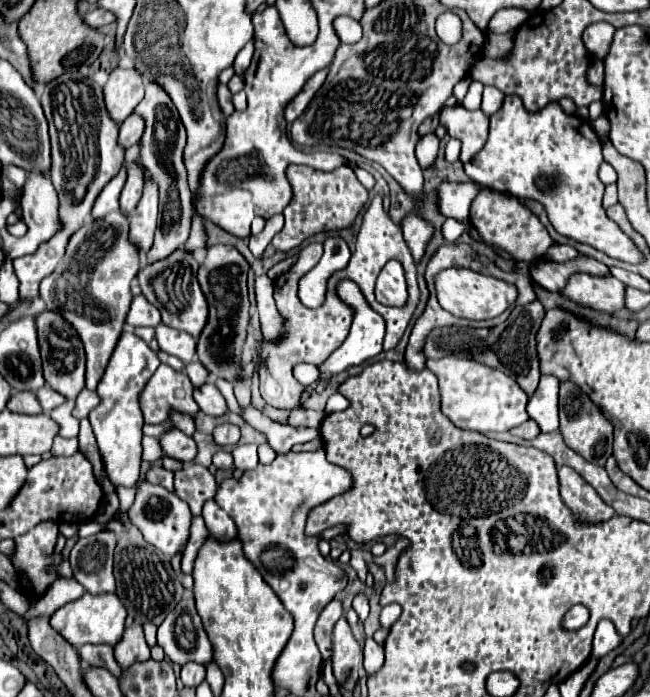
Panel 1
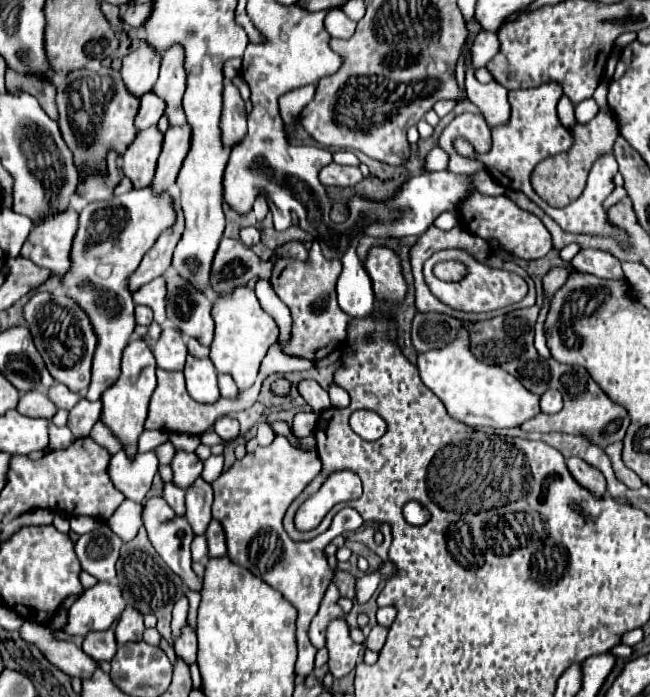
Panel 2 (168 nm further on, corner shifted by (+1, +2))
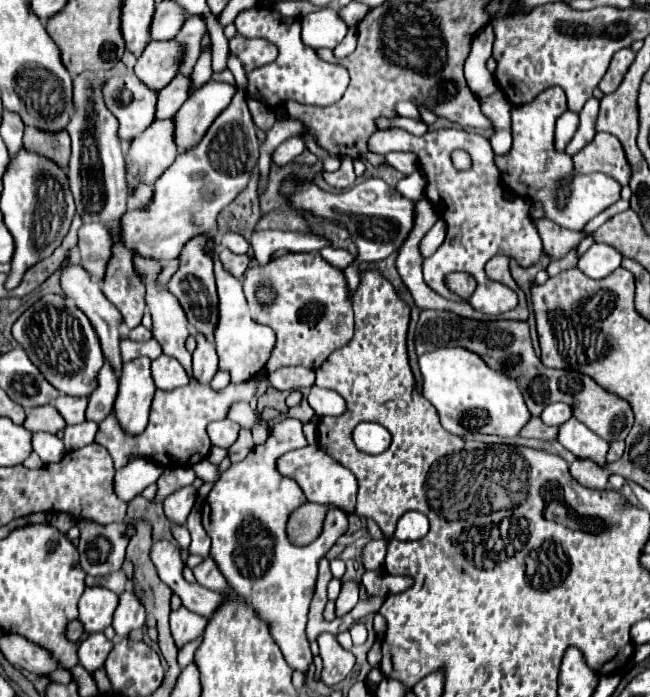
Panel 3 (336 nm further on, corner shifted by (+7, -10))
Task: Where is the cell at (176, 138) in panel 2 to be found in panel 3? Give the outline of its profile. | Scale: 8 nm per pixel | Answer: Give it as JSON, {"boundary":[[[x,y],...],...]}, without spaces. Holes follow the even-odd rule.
{"boundary":[[[210,80],[204,86],[200,86],[174,116],[176,118],[174,140],[178,148],[180,150],[194,148],[202,140],[214,118],[232,102],[234,94],[236,86],[226,82]]]}

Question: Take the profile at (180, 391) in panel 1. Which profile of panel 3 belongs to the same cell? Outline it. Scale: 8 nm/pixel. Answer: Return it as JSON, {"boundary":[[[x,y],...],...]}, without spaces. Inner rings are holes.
{"boundary":[[[252,378],[244,384],[228,384],[224,390],[212,390],[208,384],[198,384],[198,382],[176,388],[172,392],[158,390],[154,396],[154,402],[152,402],[150,422],[140,436],[123,434],[114,414],[110,414],[100,424],[96,442],[110,452],[110,456],[114,460],[114,468],[124,468],[124,464],[128,464],[130,458],[134,458],[134,456],[152,460],[154,464],[160,464],[164,468],[174,468],[174,464],[186,464],[186,468],[190,468],[192,464],[198,464],[200,460],[204,460],[212,448],[210,438],[206,434],[206,426],[212,420],[226,418],[226,414],[234,402],[238,402],[238,400],[250,402],[252,396],[264,394],[266,388],[268,388],[268,378],[264,378],[262,382],[256,382]]]}

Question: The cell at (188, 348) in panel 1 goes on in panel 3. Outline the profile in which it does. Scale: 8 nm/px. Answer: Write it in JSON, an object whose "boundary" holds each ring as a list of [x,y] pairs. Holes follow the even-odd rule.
{"boundary":[[[164,354],[152,362],[152,378],[160,390],[174,390],[190,384],[190,376],[184,366],[176,358]]]}

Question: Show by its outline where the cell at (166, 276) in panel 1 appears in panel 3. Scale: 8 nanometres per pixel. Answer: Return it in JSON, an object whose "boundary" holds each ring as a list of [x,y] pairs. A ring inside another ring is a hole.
{"boundary":[[[196,334],[196,342],[198,346],[192,354],[192,376],[200,384],[210,384],[210,380],[218,372],[216,348],[202,334]]]}

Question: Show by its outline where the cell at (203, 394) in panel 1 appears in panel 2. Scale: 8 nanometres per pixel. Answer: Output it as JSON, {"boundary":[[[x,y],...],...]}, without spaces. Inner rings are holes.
{"boundary":[[[188,356],[184,376],[186,376],[186,390],[196,402],[214,404],[214,400],[220,400],[216,370],[208,358],[198,360]]]}

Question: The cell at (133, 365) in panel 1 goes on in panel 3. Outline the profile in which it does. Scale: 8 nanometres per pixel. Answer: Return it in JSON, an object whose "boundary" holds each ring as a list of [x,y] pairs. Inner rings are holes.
{"boundary":[[[136,358],[124,364],[122,368],[120,390],[114,402],[114,414],[120,426],[130,434],[144,432],[148,424],[150,404],[156,392],[150,362],[150,358]]]}

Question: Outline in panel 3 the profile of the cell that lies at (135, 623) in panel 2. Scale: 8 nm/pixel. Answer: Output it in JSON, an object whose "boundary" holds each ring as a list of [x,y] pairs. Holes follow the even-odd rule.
{"boundary":[[[132,588],[124,590],[120,594],[120,602],[114,612],[114,622],[112,622],[116,636],[126,638],[130,630],[142,628],[144,620],[146,620],[146,612],[144,612],[144,606],[140,604],[140,598],[136,596],[136,592]]]}

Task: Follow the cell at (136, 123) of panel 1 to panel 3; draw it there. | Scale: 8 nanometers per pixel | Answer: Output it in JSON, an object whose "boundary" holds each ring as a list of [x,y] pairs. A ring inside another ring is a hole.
{"boundary":[[[176,76],[166,88],[158,92],[158,106],[156,106],[156,118],[172,118],[184,100],[188,100],[188,92],[192,86],[190,76]]]}

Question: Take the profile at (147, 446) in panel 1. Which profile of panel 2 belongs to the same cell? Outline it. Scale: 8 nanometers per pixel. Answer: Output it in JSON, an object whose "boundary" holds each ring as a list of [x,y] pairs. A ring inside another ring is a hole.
{"boundary":[[[164,442],[164,444],[160,444],[158,448],[154,448],[156,452],[158,452],[158,462],[160,464],[170,464],[170,460],[172,460],[172,456],[174,456],[174,452],[176,452],[176,448],[172,446],[172,442]]]}

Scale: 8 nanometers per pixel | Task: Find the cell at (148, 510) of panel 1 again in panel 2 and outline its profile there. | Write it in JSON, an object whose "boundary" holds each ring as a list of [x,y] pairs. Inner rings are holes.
{"boundary":[[[154,496],[154,498],[148,498],[144,508],[142,508],[142,522],[144,522],[144,528],[148,532],[148,538],[150,538],[152,546],[154,546],[154,550],[162,556],[162,560],[170,566],[170,570],[174,574],[178,574],[188,588],[200,590],[202,582],[196,578],[196,574],[190,568],[190,564],[192,564],[190,542],[194,538],[194,532],[192,532],[188,520],[182,518],[182,516],[176,516],[176,512],[172,512],[170,504],[166,504],[166,500],[162,500],[160,496]]]}

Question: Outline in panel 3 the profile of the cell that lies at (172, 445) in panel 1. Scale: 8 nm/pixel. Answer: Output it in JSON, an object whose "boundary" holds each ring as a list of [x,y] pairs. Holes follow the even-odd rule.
{"boundary":[[[180,488],[164,500],[164,514],[170,524],[186,524],[186,518],[196,502],[196,488]]]}

